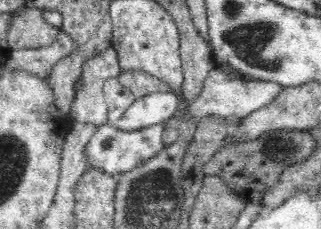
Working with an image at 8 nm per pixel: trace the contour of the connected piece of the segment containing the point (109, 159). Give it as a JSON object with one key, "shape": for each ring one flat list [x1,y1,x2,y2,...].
{"shape":[[170,121,156,123,156,125,140,131,121,131,118,127,110,124,100,126,98,131,94,133,94,137,86,145,86,151,84,151,84,156,88,160,88,168,102,170,104,174,110,174,110,176,133,171,165,149,162,134,169,125]]}

